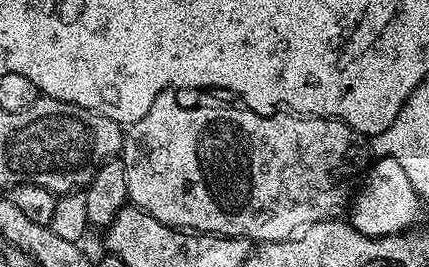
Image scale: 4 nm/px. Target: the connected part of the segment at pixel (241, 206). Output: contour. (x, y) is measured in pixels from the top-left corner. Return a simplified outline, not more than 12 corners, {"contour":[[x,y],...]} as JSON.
{"contour":[[182,105],[126,130],[134,208],[288,240],[368,164],[334,117]]}

